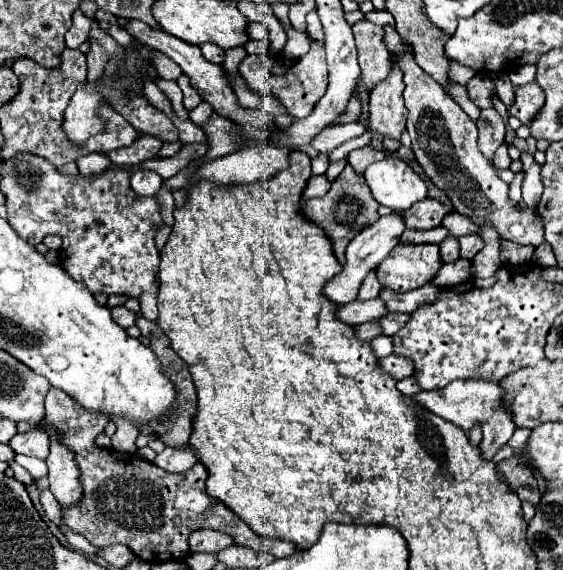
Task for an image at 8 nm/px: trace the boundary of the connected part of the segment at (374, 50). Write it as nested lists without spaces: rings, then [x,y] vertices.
[[[359,21],[353,25],[353,35],[359,49],[361,81],[371,89],[391,71],[391,55],[383,47],[383,27],[371,21]]]

